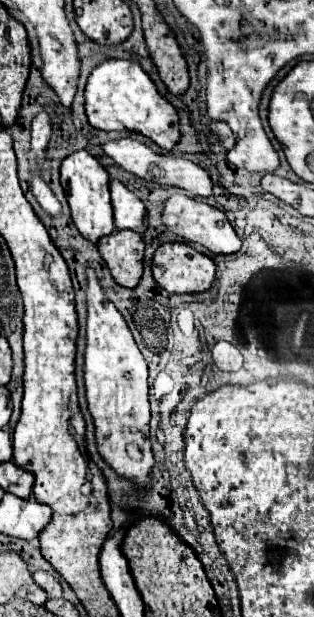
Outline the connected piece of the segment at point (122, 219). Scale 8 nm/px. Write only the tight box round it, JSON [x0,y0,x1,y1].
[110,180,146,234]

